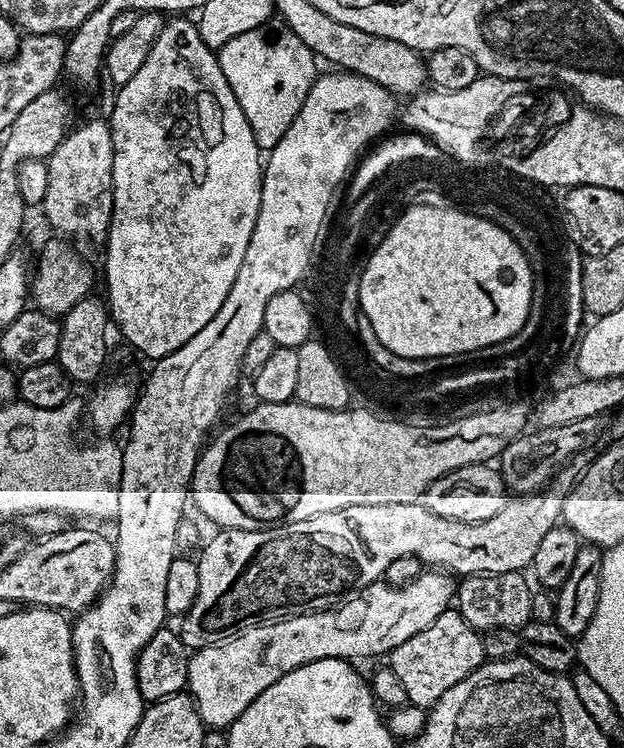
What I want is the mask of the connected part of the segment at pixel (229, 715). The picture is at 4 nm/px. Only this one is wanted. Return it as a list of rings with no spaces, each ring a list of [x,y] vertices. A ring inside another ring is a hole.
[[[424,570],[406,585],[394,586],[385,582],[368,584],[355,594],[349,595],[343,602],[325,608],[323,612],[301,612],[298,616],[285,616],[282,620],[257,624],[221,640],[218,644],[207,644],[204,648],[195,649],[188,658],[187,691],[209,729],[227,729],[239,718],[242,710],[246,710],[246,706],[250,706],[250,702],[254,702],[254,698],[262,694],[262,690],[274,686],[278,678],[298,666],[322,658],[351,661],[356,658],[352,656],[392,653],[395,648],[402,646],[402,642],[406,642],[406,638],[414,638],[418,630],[426,630],[426,626],[430,626],[430,622],[434,622],[438,614],[449,611],[457,590],[457,585],[454,580],[452,584],[451,579],[453,580],[453,577],[447,571]]]

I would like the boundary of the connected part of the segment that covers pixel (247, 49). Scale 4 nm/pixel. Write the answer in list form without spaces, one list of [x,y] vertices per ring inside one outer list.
[[[283,26],[246,30],[246,34],[230,38],[226,46],[219,48],[218,55],[222,74],[226,74],[226,82],[230,82],[230,90],[234,90],[234,98],[238,98],[242,114],[246,114],[246,122],[250,122],[256,145],[270,150],[282,134],[290,130],[294,118],[302,110],[302,102],[306,102],[306,94],[310,94],[310,86],[318,75],[317,57],[302,38]]]

